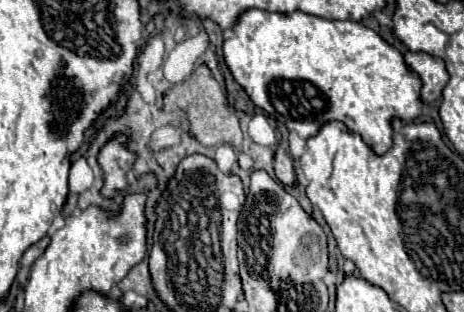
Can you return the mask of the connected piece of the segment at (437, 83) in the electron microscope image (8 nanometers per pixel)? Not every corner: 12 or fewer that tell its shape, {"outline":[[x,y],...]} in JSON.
{"outline":[[405,52],[405,64],[421,78],[421,102],[441,98],[447,70],[439,58]]}

